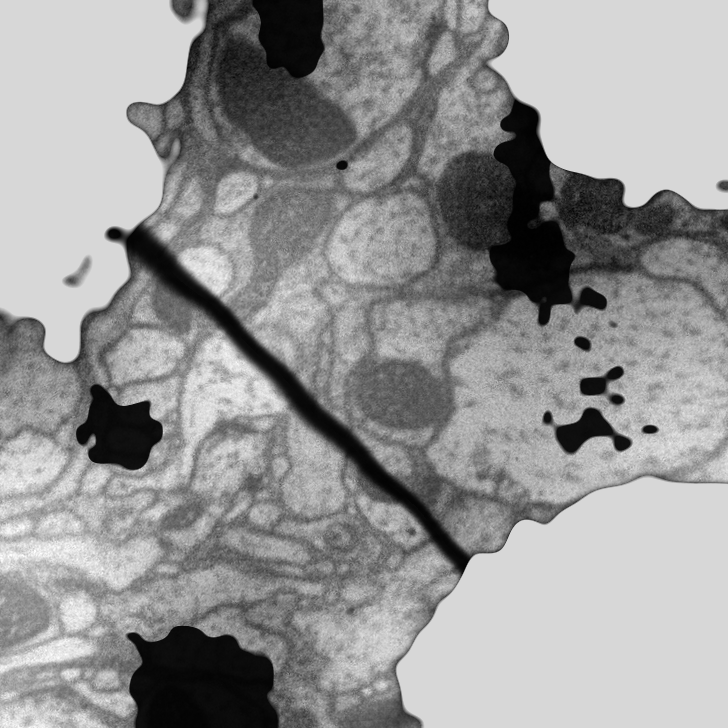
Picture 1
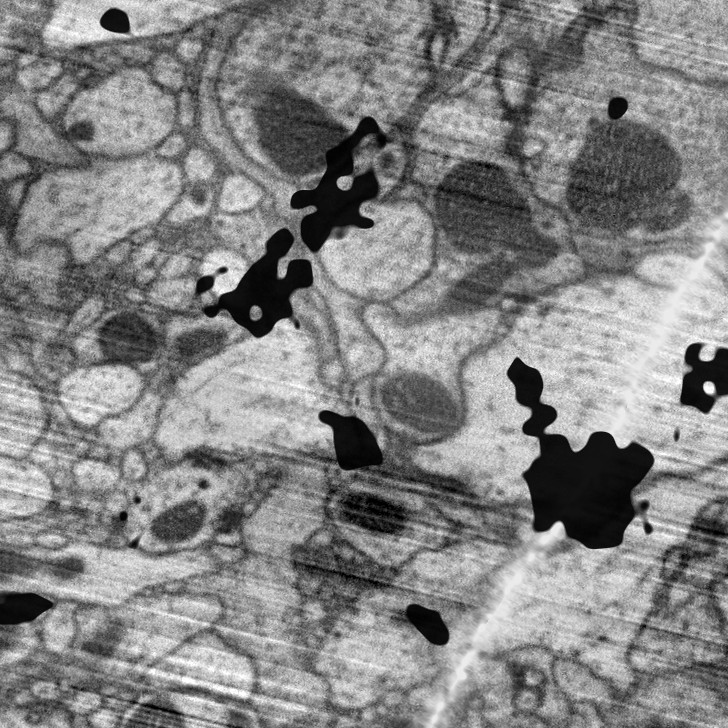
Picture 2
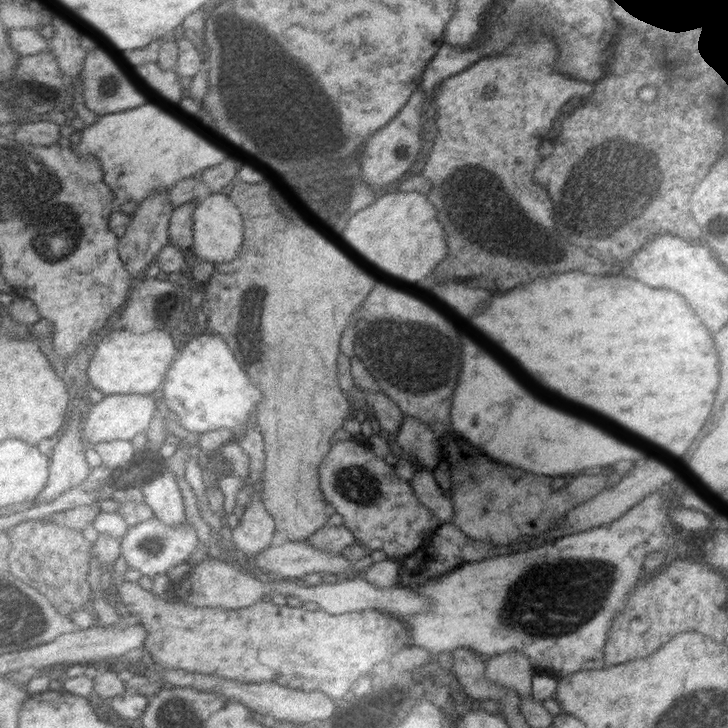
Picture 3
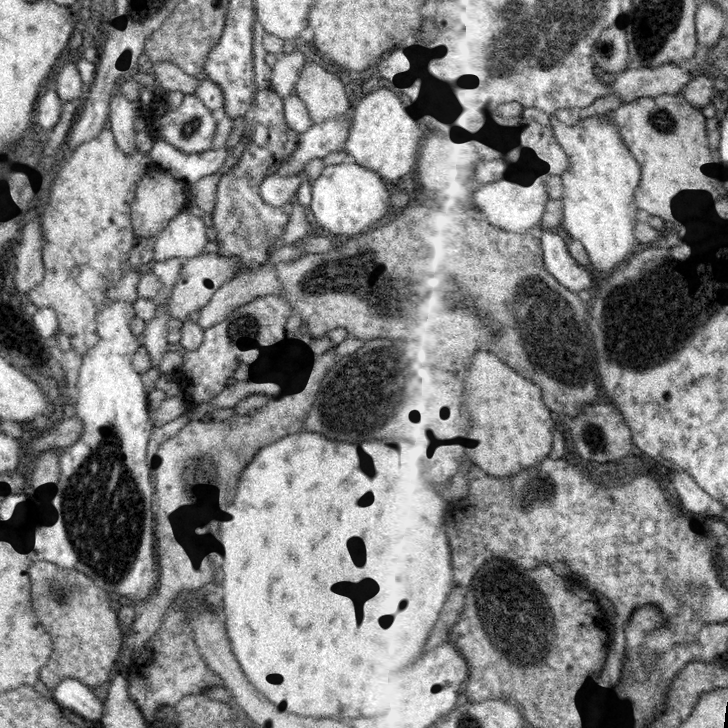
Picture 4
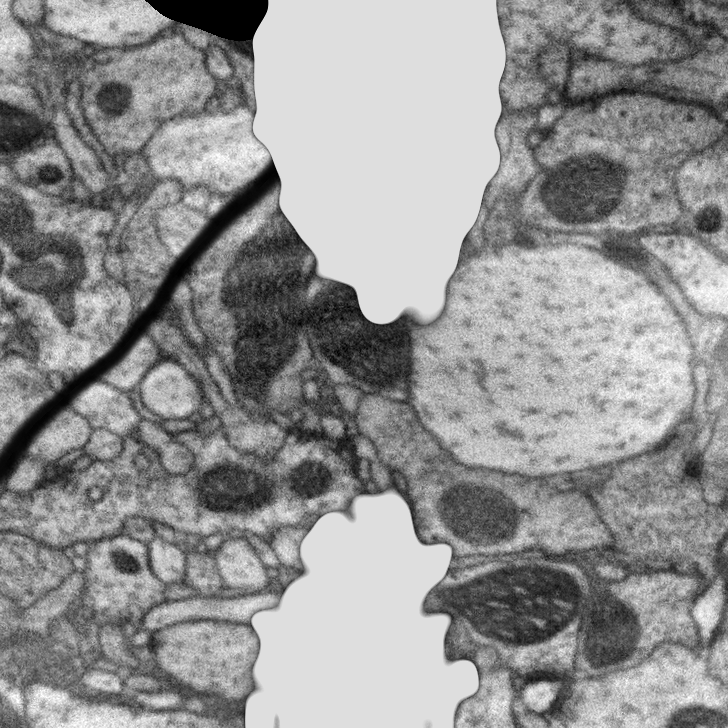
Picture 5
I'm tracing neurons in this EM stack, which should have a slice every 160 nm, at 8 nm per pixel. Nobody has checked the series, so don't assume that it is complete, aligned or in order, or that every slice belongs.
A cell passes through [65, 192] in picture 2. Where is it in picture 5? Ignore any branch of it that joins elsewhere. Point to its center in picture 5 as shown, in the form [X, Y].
[220, 150]

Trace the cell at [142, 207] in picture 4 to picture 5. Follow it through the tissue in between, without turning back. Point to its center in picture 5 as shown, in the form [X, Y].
[201, 573]

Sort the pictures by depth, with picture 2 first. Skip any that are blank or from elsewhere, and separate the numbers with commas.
2, 1, 3, 4, 5

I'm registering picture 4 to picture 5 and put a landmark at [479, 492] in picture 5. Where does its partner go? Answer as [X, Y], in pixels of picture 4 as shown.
[216, 478]

